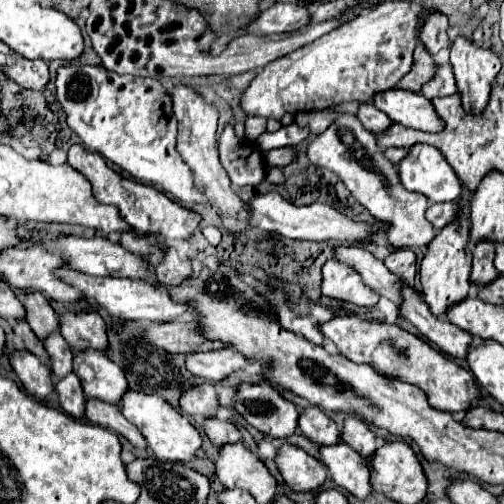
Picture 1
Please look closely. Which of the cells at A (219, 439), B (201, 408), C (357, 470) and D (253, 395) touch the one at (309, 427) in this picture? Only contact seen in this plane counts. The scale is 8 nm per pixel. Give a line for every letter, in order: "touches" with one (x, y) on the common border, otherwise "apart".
A: apart
B: apart
C: touches (331, 444)
D: touches (298, 421)

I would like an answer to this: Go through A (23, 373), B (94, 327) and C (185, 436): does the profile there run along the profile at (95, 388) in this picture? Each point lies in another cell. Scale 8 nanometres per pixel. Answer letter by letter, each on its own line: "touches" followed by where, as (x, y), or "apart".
A: apart
B: touches (89, 349)
C: touches (123, 397)

